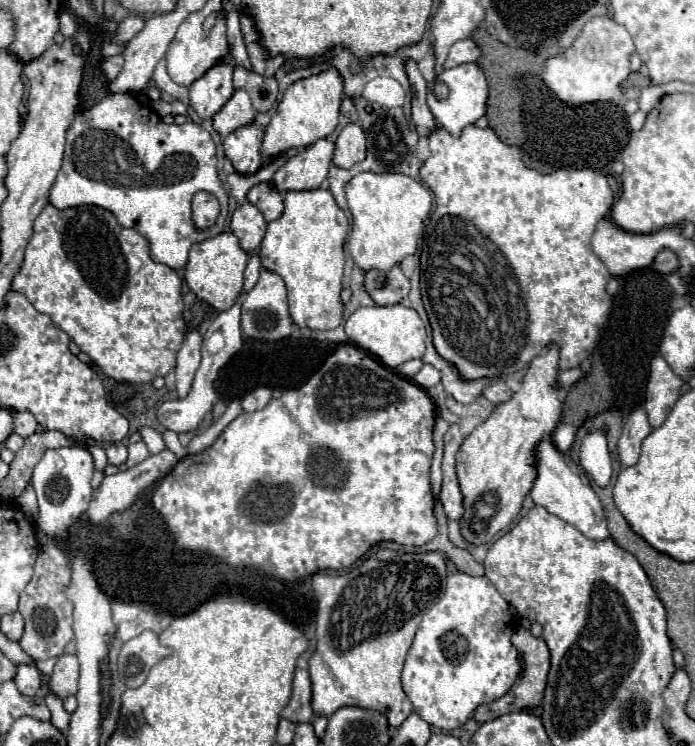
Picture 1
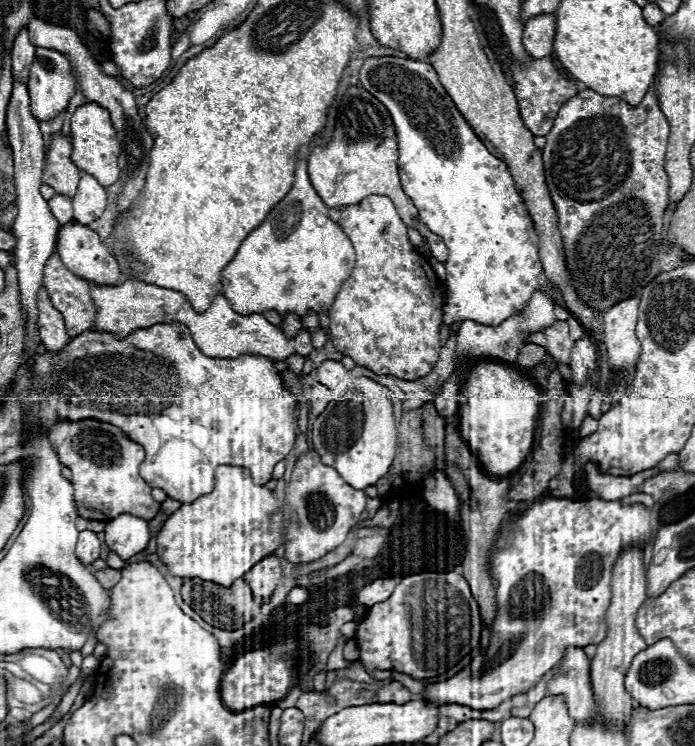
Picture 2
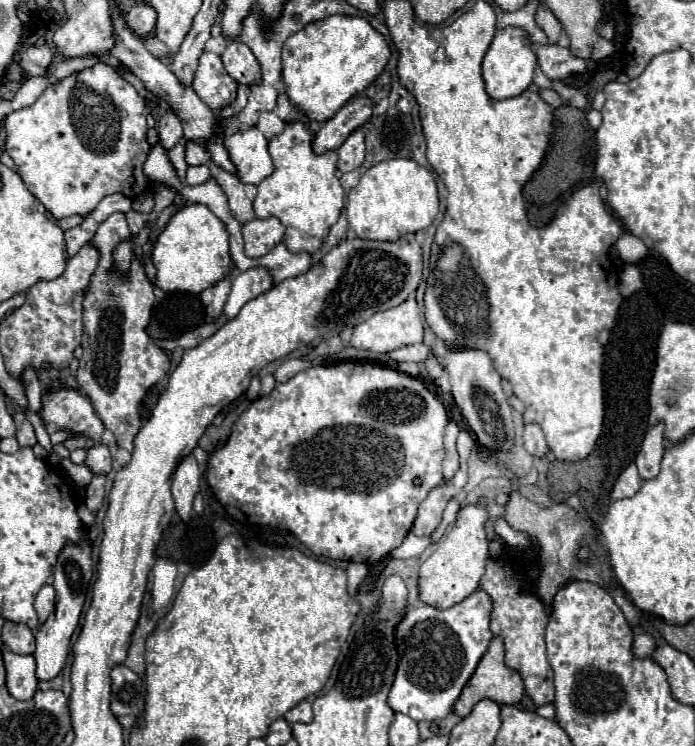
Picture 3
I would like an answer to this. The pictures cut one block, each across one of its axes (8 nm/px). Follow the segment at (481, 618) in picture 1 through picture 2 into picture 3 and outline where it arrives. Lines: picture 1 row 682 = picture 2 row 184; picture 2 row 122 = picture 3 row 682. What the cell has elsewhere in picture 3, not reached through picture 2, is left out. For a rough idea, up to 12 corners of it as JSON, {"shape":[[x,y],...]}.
{"shape":[[484,590],[408,608],[390,708],[446,718],[494,638]]}

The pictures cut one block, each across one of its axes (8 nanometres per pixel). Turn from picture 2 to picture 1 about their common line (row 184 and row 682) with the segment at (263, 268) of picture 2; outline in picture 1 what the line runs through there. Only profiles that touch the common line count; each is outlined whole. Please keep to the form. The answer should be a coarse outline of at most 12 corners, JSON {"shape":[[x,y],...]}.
{"shape":[[296,668],[292,696],[282,710],[290,722],[310,722],[312,682],[304,668]]}

